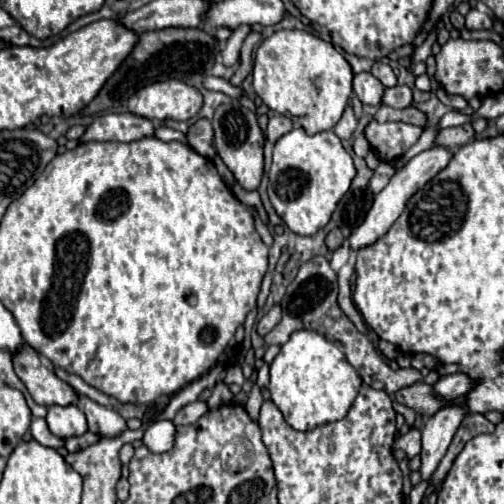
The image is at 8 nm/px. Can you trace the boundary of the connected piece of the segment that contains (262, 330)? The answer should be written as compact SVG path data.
M275 304L275 306L273 306L267 314L263 314L263 318L259 320L257 332L259 332L261 336L269 334L269 332L279 324L279 320L281 320L281 304Z

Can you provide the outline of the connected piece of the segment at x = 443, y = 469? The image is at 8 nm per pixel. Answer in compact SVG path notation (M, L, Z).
M467 412L467 416L463 418L461 426L457 428L457 432L455 432L455 436L453 436L453 442L451 442L451 446L449 446L447 454L443 456L443 460L441 460L439 468L437 468L437 472L433 474L431 482L437 486L437 484L445 478L445 474L449 472L449 468L451 468L451 464L453 464L455 456L463 450L463 444L465 444L467 440L475 438L477 434L491 432L491 428L495 428L495 426L493 426L493 424L491 424L491 422L483 416L483 414L477 414L477 412Z

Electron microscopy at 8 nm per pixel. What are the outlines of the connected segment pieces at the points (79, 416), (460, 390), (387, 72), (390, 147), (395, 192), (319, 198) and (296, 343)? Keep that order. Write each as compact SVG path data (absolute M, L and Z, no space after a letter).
M49 406L45 420L49 430L59 438L81 436L87 432L87 420L77 406Z
M455 372L455 374L449 374L449 376L441 376L439 382L433 388L441 398L449 400L449 398L455 398L455 396L471 392L477 384L479 384L479 380L473 380L465 372Z
M375 62L373 68L371 68L371 74L373 74L377 80L381 80L383 86L395 86L395 84L397 84L397 78L395 78L391 66L385 64L385 62Z
M371 120L365 128L365 138L381 160L395 160L403 156L421 136L423 128L407 122L377 122Z
M435 146L435 148L431 148L431 150L425 150L425 152L417 154L415 158L411 158L411 160L407 162L407 166L405 166L403 170L395 172L395 176L391 178L391 182L375 196L375 202L373 202L371 210L367 212L363 224L361 224L359 228L355 228L353 234L349 236L349 246L351 246L353 250L359 250L359 248L367 248L367 246L375 244L375 240L383 238L383 236L387 234L387 228L391 228L391 224L395 224L395 220L403 214L403 208L405 208L407 200L409 200L421 186L425 186L439 170L443 170L443 168L447 166L449 158L451 158L451 154L447 152L447 148Z
M293 128L275 142L273 164L269 170L269 200L291 232L311 236L327 226L337 202L349 190L353 178L353 158L345 152L335 132L325 130L307 136L303 128Z
M315 330L293 332L271 362L271 400L283 412L285 422L301 432L341 420L349 412L359 386L361 380L345 354Z

